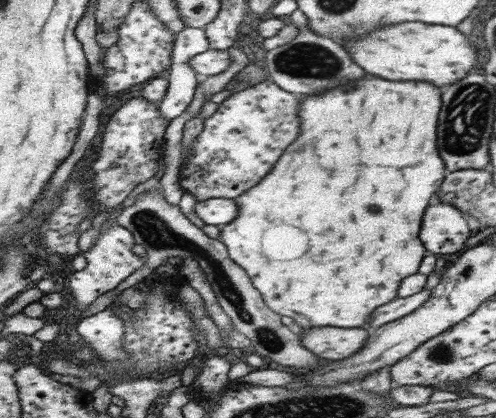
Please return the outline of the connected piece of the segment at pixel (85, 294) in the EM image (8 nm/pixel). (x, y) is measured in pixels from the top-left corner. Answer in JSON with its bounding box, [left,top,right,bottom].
[69,221,147,313]

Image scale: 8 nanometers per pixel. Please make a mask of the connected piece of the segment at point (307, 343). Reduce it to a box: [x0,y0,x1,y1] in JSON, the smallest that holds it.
[299,328,370,360]

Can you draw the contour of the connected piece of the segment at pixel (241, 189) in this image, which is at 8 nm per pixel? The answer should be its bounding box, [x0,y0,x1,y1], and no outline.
[180,80,301,202]

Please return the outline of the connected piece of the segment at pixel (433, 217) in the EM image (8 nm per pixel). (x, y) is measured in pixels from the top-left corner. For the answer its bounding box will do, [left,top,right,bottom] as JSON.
[419,204,471,254]

